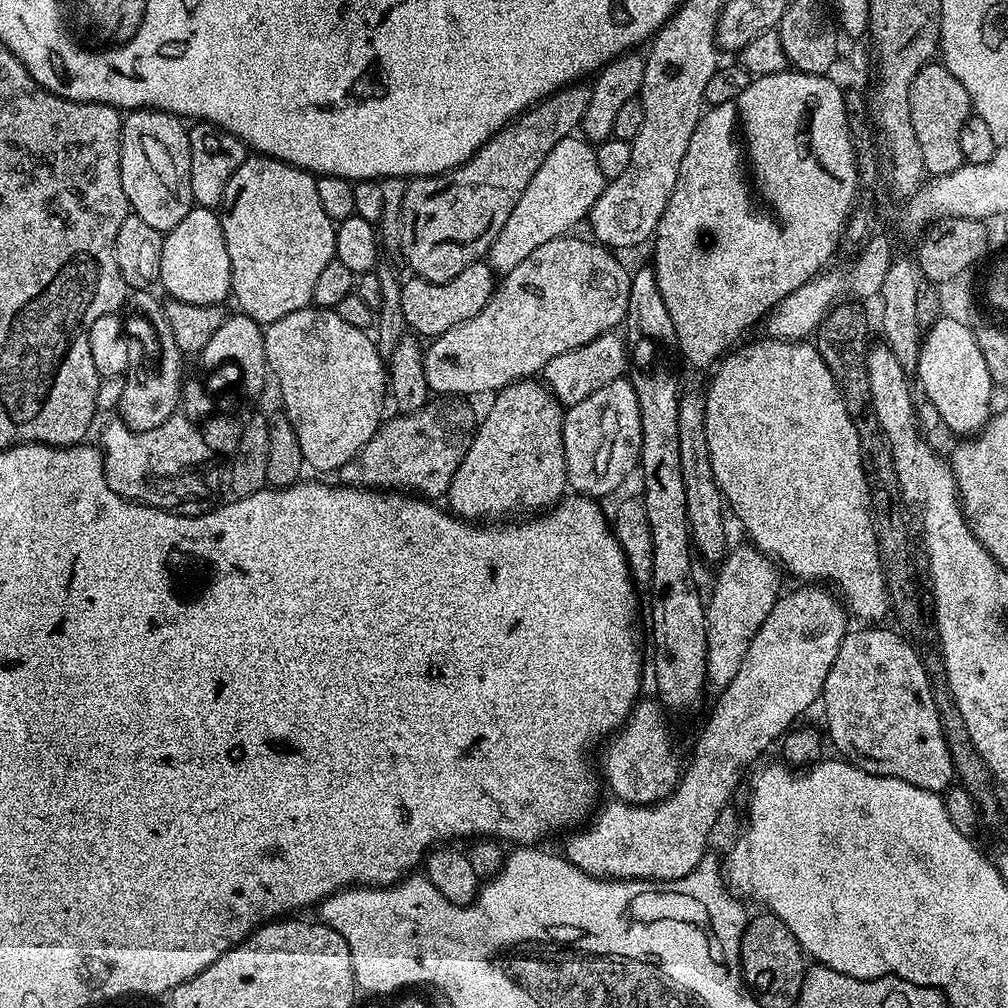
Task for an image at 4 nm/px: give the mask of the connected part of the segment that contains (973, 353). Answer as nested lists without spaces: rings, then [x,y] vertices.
[[[941,315],[939,319],[933,322],[929,332],[927,329],[923,333],[915,379],[920,380],[919,391],[934,402],[949,433],[956,438],[968,438],[979,432],[993,415],[994,383],[976,341],[975,331],[968,324],[956,322],[946,315]]]

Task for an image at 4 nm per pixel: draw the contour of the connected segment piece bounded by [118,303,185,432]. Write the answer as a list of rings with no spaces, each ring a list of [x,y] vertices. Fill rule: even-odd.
[[[159,303],[149,306],[148,320],[152,323],[153,330],[160,335],[156,340],[157,346],[160,347],[156,368],[143,368],[139,362],[133,363],[123,381],[124,389],[120,392],[119,419],[123,420],[127,428],[133,428],[136,432],[154,430],[162,426],[162,422],[177,415],[178,405],[182,400],[182,377],[185,375],[184,368],[180,365],[180,359],[182,359],[180,347],[178,342],[174,342],[174,334],[164,320],[164,309]]]

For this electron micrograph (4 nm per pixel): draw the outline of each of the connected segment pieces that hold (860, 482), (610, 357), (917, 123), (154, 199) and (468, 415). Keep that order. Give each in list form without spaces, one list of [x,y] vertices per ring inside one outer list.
[[[783,338],[763,339],[757,344],[748,344],[745,348],[737,347],[731,354],[725,355],[719,361],[718,367],[715,369],[716,377],[709,382],[708,392],[706,391],[704,396],[706,446],[710,450],[710,466],[714,470],[714,478],[720,487],[720,493],[723,494],[727,507],[731,511],[732,508],[736,511],[741,526],[748,531],[748,536],[752,539],[749,541],[764,555],[779,562],[787,575],[789,572],[790,575],[797,576],[800,582],[832,580],[831,587],[842,597],[847,611],[853,617],[855,617],[854,615],[861,616],[864,622],[883,621],[880,619],[887,614],[888,610],[890,611],[889,588],[884,581],[883,567],[880,565],[879,542],[876,540],[873,520],[872,495],[868,489],[868,479],[862,466],[858,430],[846,410],[846,402],[842,402],[842,394],[834,382],[834,374],[830,374],[826,362],[822,362],[822,354],[818,354],[815,343]]]
[[[615,331],[602,334],[586,346],[578,346],[574,350],[566,350],[566,354],[558,354],[547,364],[542,373],[543,383],[548,385],[552,395],[560,401],[561,405],[571,406],[582,402],[582,398],[590,398],[602,386],[621,379],[630,368],[630,348],[623,335]]]
[[[931,62],[920,69],[913,77],[909,88],[910,126],[914,126],[914,138],[918,138],[918,146],[922,149],[922,162],[924,171],[929,177],[945,176],[954,170],[958,170],[965,163],[964,148],[960,145],[960,137],[964,135],[964,129],[973,115],[972,98],[965,94],[960,84],[944,72],[942,65]]]
[[[138,108],[129,111],[120,125],[120,169],[122,190],[126,190],[131,215],[142,218],[154,230],[168,233],[194,206],[190,190],[190,146],[188,128],[181,117],[171,112],[159,112],[157,108]]]
[[[436,398],[417,412],[396,414],[393,420],[385,419],[360,452],[340,467],[338,476],[348,486],[363,486],[373,490],[411,490],[424,498],[443,497],[468,450],[468,441],[478,423],[478,416],[472,413],[468,404],[471,403],[464,398]]]

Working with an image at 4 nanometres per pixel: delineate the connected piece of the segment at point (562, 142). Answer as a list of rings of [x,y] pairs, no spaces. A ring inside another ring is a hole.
[[[574,134],[560,139],[543,160],[542,166],[530,180],[530,185],[526,186],[522,198],[493,242],[488,255],[493,271],[500,274],[509,272],[538,246],[573,231],[580,220],[587,219],[606,184],[598,167],[595,147],[589,141]]]

